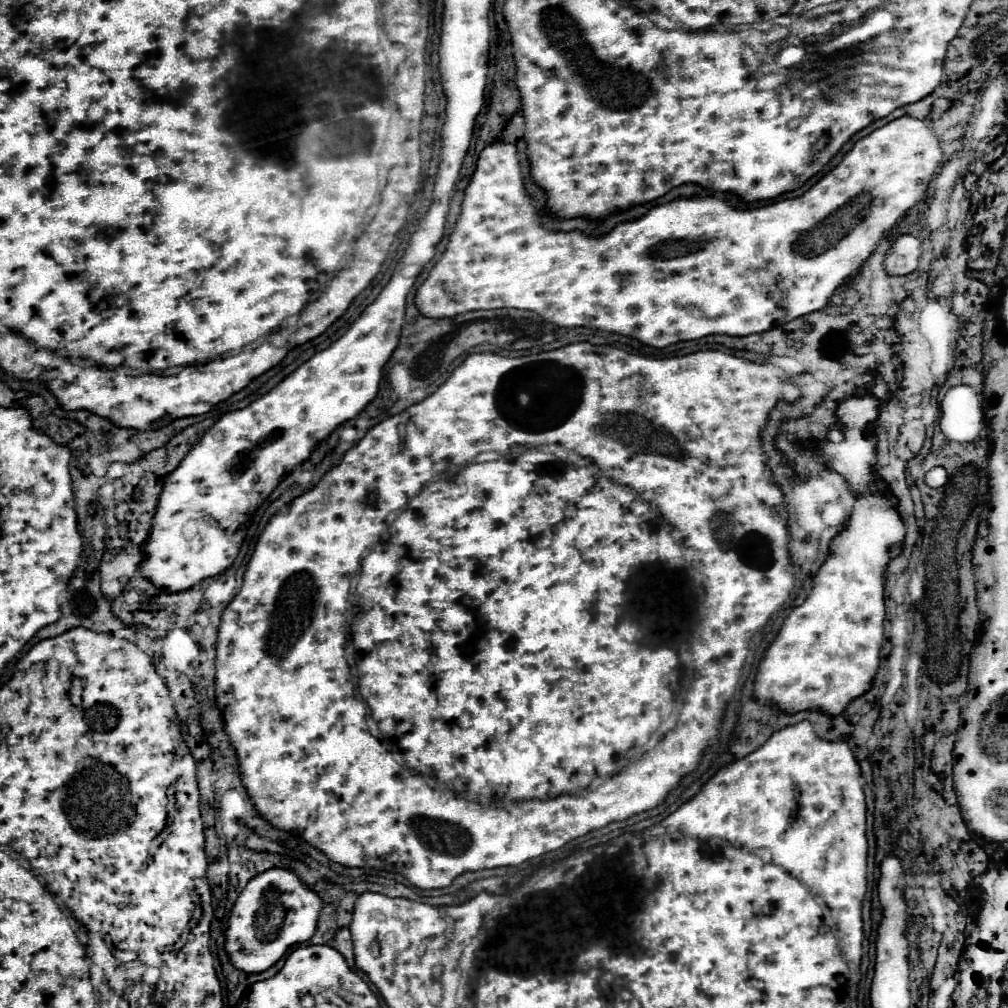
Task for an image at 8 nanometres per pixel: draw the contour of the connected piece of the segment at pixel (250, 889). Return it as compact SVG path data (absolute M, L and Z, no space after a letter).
M268 869L260 875L256 875L254 879L248 881L244 891L238 895L238 899L232 907L230 919L228 919L224 949L230 955L230 963L244 973L262 973L262 971L270 969L292 945L304 943L312 937L312 933L316 929L320 909L322 909L320 897L312 889L304 887L302 881L294 873L290 873L286 869Z

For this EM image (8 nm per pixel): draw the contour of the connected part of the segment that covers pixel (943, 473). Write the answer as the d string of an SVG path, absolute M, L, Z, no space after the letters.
M934 467L934 469L930 469L926 473L924 481L926 481L928 487L944 487L948 483L948 479L950 479L950 475L948 475L948 471L944 467Z

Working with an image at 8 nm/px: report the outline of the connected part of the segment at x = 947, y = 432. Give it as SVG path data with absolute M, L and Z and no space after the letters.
M966 385L952 387L940 405L940 429L949 441L972 442L984 427L982 399Z

